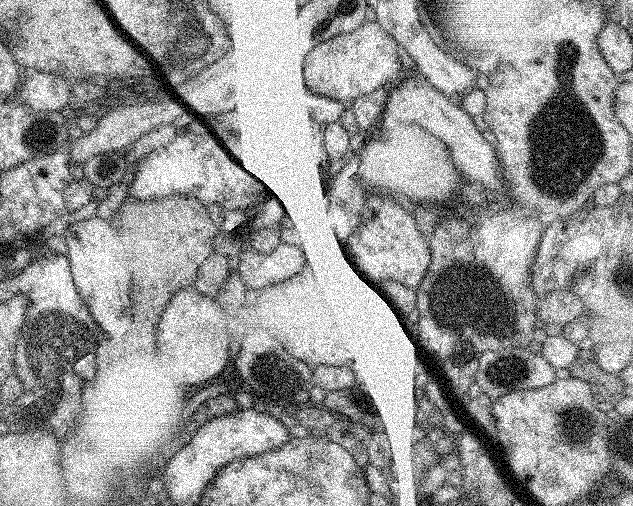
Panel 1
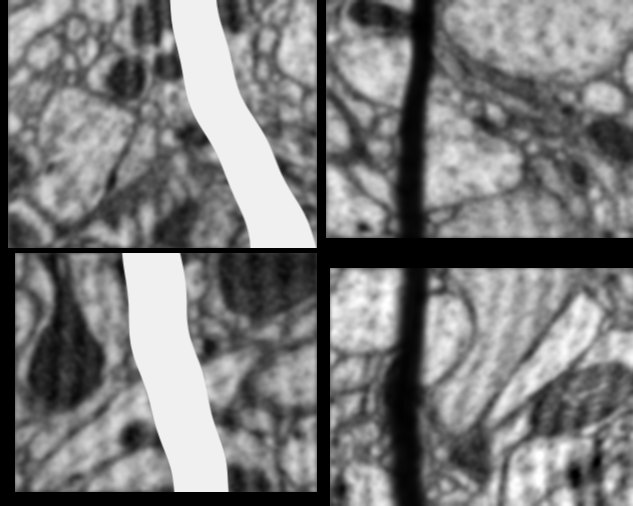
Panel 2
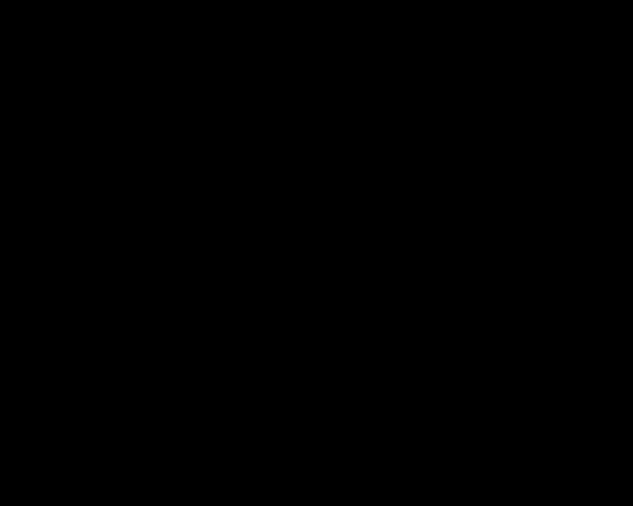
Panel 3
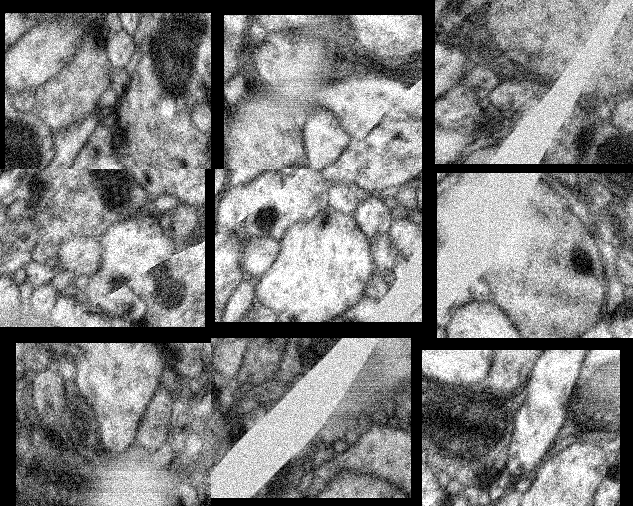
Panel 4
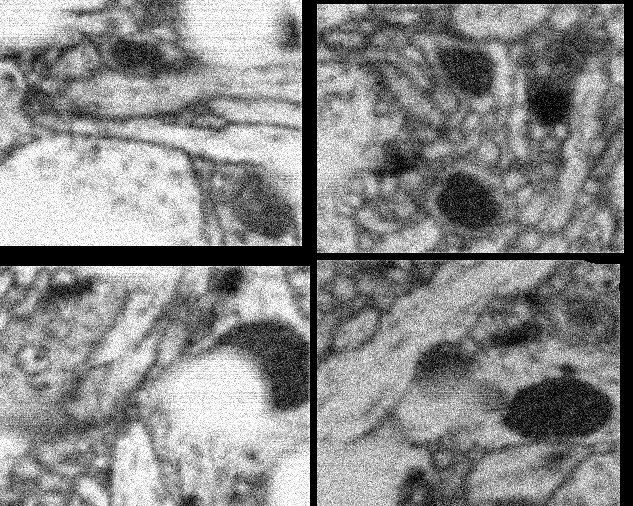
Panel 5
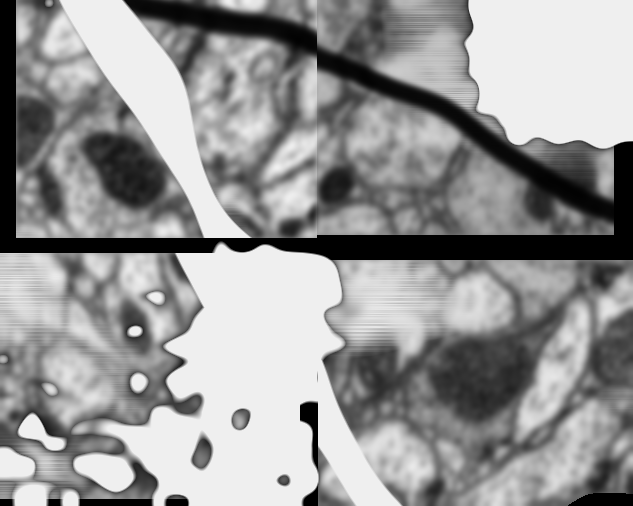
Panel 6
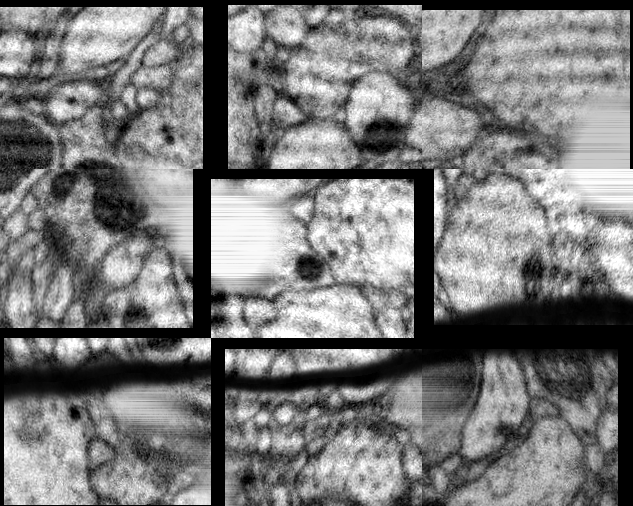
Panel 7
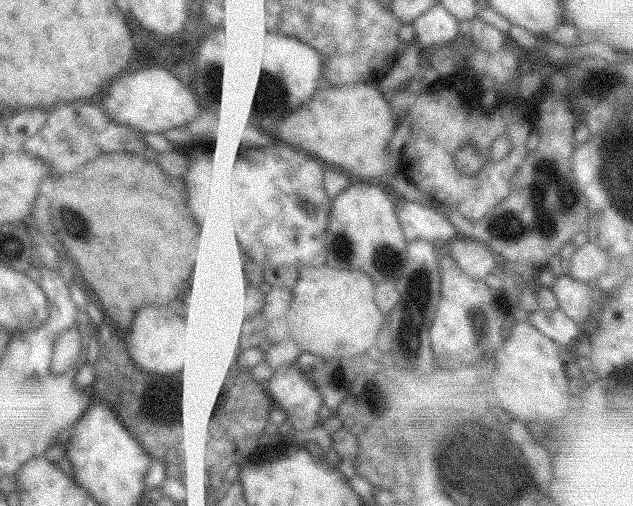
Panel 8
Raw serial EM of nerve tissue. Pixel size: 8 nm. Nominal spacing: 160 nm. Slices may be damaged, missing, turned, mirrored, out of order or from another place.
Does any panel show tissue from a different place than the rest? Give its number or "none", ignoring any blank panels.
5

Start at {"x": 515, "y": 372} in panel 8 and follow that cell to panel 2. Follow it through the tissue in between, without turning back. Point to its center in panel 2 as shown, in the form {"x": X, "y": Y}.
{"x": 89, "y": 141}

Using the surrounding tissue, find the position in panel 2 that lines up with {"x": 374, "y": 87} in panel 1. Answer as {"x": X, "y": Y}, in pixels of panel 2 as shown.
{"x": 340, "y": 98}

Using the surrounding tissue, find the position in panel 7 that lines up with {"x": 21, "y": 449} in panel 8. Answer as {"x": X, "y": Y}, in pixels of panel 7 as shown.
{"x": 567, "y": 410}

